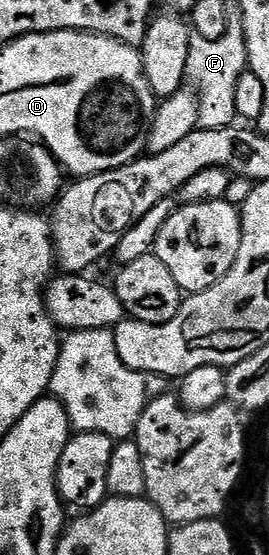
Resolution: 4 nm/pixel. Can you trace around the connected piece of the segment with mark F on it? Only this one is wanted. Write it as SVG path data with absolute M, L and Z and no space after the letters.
M233 20L221 40L205 40L205 36L192 33L187 78L199 96L200 127L229 126L236 121L237 82L247 69L247 40L242 21Z

